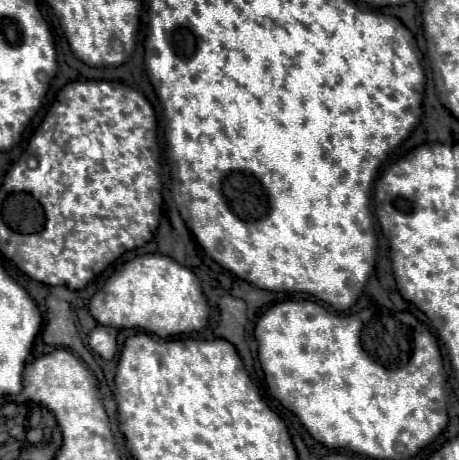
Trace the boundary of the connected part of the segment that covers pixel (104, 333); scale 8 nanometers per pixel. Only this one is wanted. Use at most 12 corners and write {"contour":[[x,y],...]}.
{"contour":[[97,325],[89,347],[103,359],[117,353],[117,329]]}

